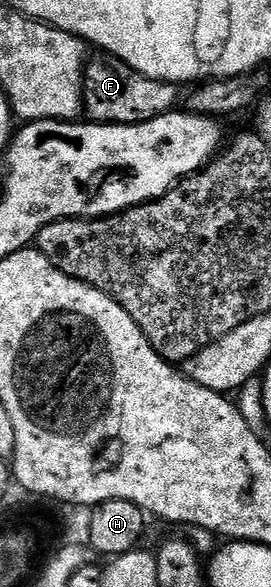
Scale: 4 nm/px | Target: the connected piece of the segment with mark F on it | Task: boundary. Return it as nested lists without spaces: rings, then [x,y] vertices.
[[[96,54],[84,66],[84,106],[87,119],[98,124],[145,124],[173,111],[181,103],[181,85],[155,80],[122,62],[116,56]]]

